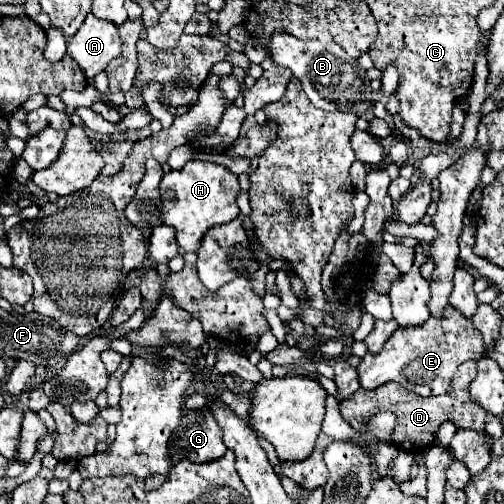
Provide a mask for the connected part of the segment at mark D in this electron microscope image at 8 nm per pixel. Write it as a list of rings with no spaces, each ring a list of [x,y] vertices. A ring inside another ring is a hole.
[[[474,361],[460,365],[458,371],[454,373],[454,379],[452,379],[448,393],[438,395],[438,397],[421,397],[393,381],[372,391],[360,388],[354,397],[350,397],[348,401],[344,401],[340,405],[340,413],[342,413],[344,421],[348,421],[354,429],[360,429],[360,427],[364,429],[366,427],[364,421],[374,417],[376,413],[392,411],[398,421],[396,421],[394,431],[388,435],[388,441],[392,441],[394,445],[398,445],[404,451],[424,453],[436,441],[436,433],[444,421],[452,421],[458,429],[474,429],[474,431],[484,429],[484,421],[486,421],[484,409],[480,409],[478,405],[468,401],[468,385],[472,383],[474,375],[476,375],[476,363]]]

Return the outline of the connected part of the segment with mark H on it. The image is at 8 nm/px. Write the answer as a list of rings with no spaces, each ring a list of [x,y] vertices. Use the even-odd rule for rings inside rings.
[[[190,161],[180,171],[170,171],[160,183],[162,197],[162,221],[176,229],[176,243],[182,251],[198,251],[200,239],[212,225],[230,223],[240,215],[236,197],[240,193],[238,175],[226,167],[204,161]]]

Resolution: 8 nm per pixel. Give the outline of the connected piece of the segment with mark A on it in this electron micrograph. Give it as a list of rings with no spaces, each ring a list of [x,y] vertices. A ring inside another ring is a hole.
[[[90,13],[78,33],[68,41],[68,55],[80,65],[86,77],[96,77],[120,55],[118,27]]]

